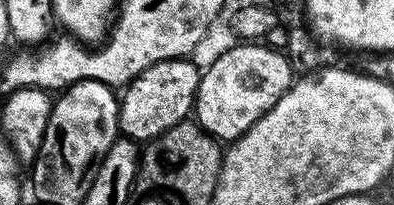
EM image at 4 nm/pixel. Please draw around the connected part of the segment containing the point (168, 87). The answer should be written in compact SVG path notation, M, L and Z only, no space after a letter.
M184 57L160 61L147 67L147 71L124 86L120 94L117 111L120 132L130 141L148 143L186 120L194 112L201 75L202 70L197 69L193 59Z

